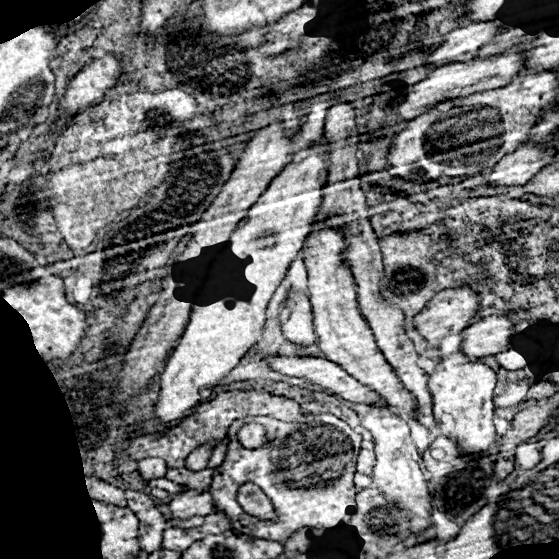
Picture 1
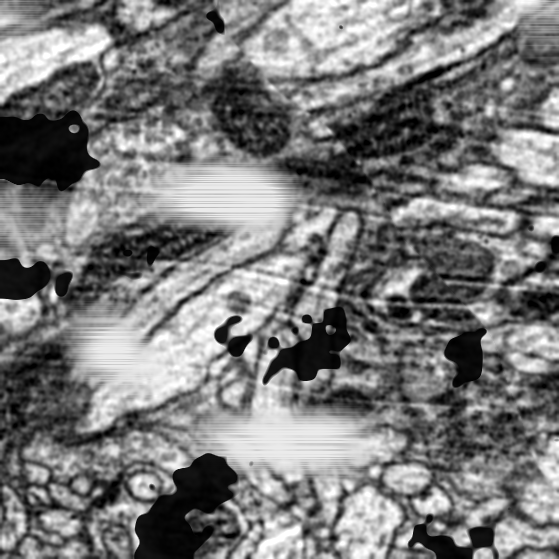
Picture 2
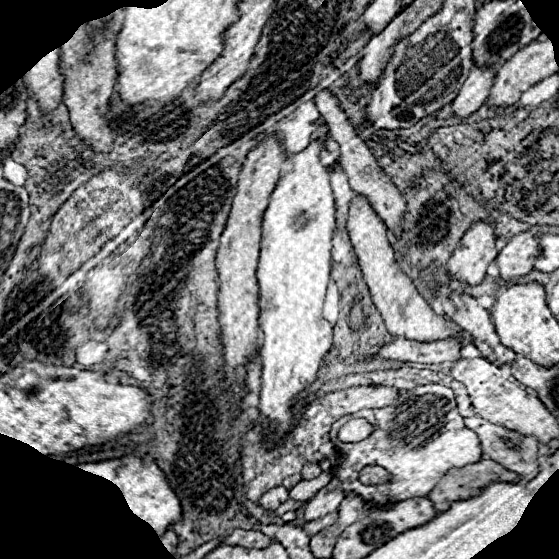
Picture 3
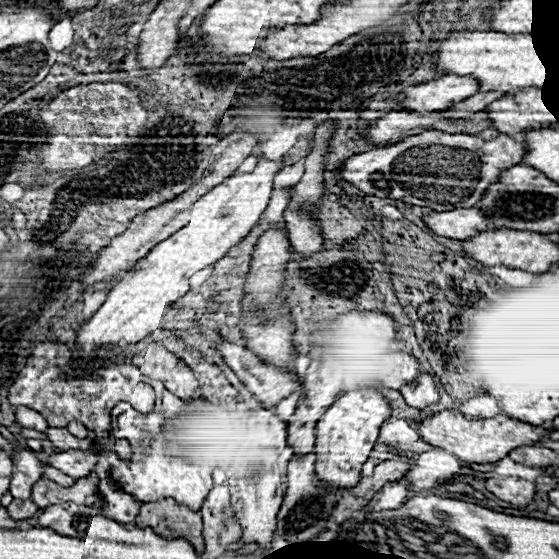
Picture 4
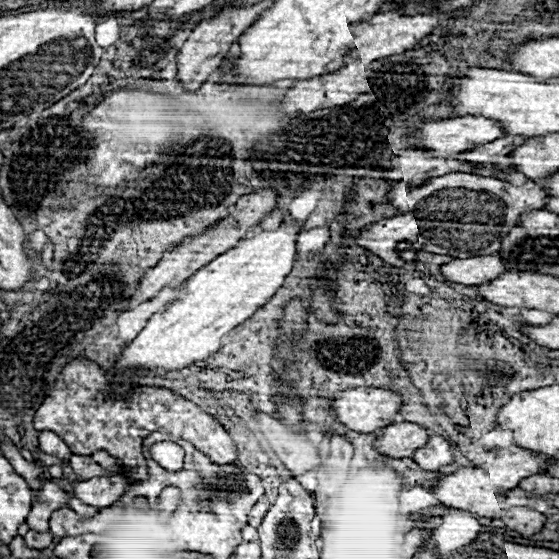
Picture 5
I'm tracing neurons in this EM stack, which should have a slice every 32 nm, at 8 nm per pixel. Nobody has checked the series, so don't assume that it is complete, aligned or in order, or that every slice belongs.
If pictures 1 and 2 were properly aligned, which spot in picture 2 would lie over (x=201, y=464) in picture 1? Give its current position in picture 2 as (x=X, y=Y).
(x=85, y=490)

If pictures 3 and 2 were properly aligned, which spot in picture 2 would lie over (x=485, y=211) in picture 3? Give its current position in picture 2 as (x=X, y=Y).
(x=403, y=428)

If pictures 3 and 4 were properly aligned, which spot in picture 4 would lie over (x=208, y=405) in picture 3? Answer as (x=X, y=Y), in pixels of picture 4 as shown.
(x=37, y=299)

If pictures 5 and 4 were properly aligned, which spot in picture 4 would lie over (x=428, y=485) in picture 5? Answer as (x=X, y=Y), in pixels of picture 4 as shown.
(x=410, y=419)

